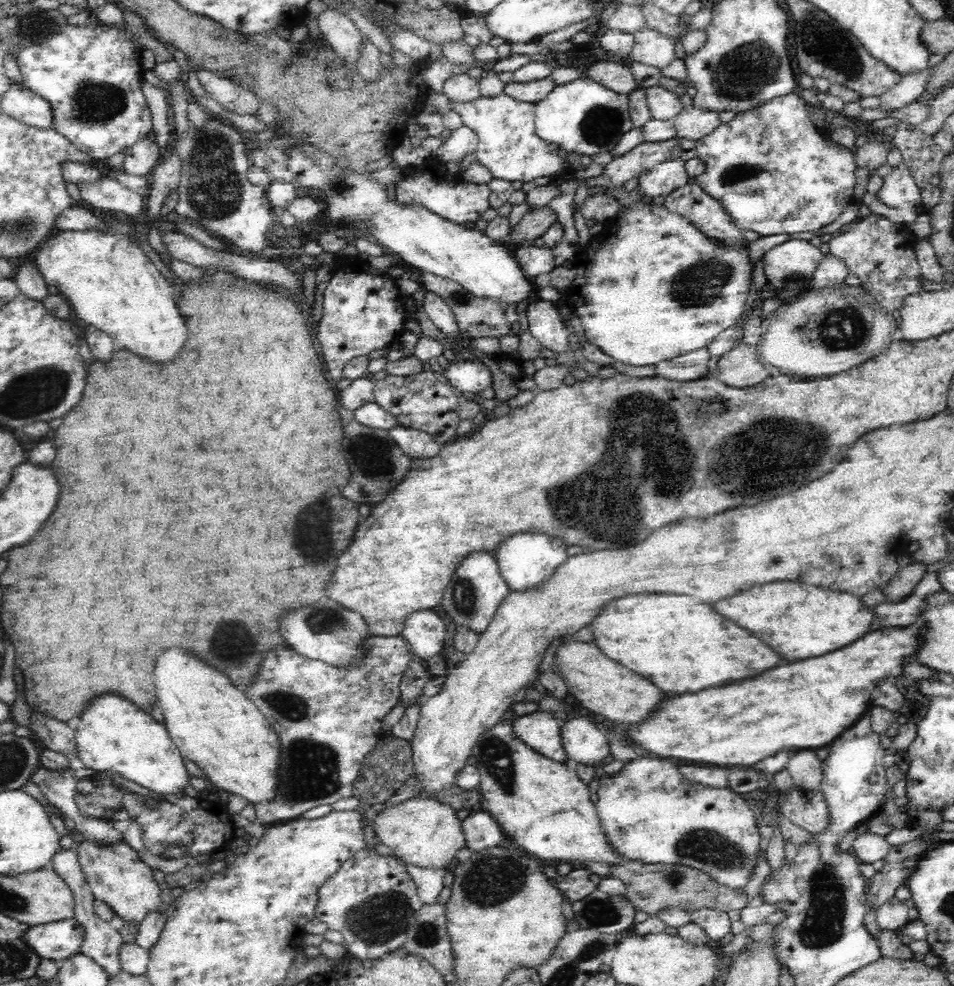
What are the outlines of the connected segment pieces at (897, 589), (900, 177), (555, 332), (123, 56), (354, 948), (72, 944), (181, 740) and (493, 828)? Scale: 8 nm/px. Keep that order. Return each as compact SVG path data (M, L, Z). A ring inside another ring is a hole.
M910 562L894 576L881 590L885 602L900 602L906 600L922 581L926 572L923 564Z
M900 162L892 167L892 172L883 178L883 186L875 195L887 206L896 209L922 211L922 193L916 184L908 165Z
M535 296L521 306L521 320L532 336L554 353L562 354L569 348L568 332L562 323L555 302L537 299Z
M66 23L66 26L62 26L57 33L50 33L50 36L42 37L41 41L34 44L28 44L24 48L18 50L17 65L21 70L21 74L24 78L24 84L30 88L30 90L38 96L41 96L46 100L46 103L52 107L51 128L56 132L65 136L76 148L85 152L90 158L96 159L98 162L103 163L106 159L110 158L117 152L124 152L129 146L134 144L134 141L143 139L148 136L148 133L152 129L151 113L146 101L145 94L142 90L142 63L140 61L140 52L142 46L140 42L136 40L134 32L124 26L124 28L118 28L118 26L111 26L110 24L84 24L84 26L75 26L74 24Z
M364 848L346 860L340 866L340 870L320 888L320 900L316 906L315 918L320 916L320 921L326 923L328 929L342 933L348 954L361 960L368 960L394 952L404 946L409 919L424 906L419 899L416 883L410 878L404 865L404 861L400 861L394 855L384 855L372 851L371 848Z
M74 917L34 925L25 936L29 946L33 946L43 960L56 962L80 953L85 939L86 928Z
M170 646L156 656L154 662L156 698L164 716L164 725L183 758L195 762L207 778L221 789L221 798L242 795L248 802L265 801L275 792L279 740L259 708L248 700L242 685L232 683L222 670L216 670L206 660L198 658L190 648Z
M470 810L461 825L465 834L465 846L470 851L498 846L504 838L504 832L498 822L489 812L483 810Z

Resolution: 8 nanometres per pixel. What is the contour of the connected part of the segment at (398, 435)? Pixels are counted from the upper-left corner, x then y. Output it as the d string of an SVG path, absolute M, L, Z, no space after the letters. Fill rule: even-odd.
M396 424L387 433L411 459L426 459L440 452L441 445L422 430Z

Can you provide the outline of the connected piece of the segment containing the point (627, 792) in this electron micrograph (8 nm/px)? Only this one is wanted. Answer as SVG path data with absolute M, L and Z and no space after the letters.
M636 758L632 761L625 763L624 768L614 775L604 774L599 778L599 789L598 793L598 802L595 803L595 810L597 810L597 819L599 822L599 828L605 836L605 842L609 846L609 850L613 854L617 854L619 858L628 861L638 861L646 864L674 864L680 863L685 865L690 865L694 868L702 869L706 871L708 875L712 875L714 879L728 885L732 888L744 888L749 882L752 874L754 874L754 868L756 866L756 858L759 854L762 854L761 851L758 851L759 848L759 832L757 831L757 824L760 822L760 819L757 819L754 815L752 807L748 805L746 800L740 797L740 794L733 791L730 788L710 788L704 786L703 784L698 784L692 782L682 776L680 769L676 764L672 764L670 760L656 760L656 758Z

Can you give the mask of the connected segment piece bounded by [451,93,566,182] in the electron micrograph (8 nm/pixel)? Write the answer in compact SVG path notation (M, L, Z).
M500 93L493 97L481 97L475 102L451 106L452 110L461 115L463 124L476 131L479 138L476 160L492 171L493 178L530 182L541 176L555 179L562 177L566 162L558 151L547 146L536 134L534 104Z

